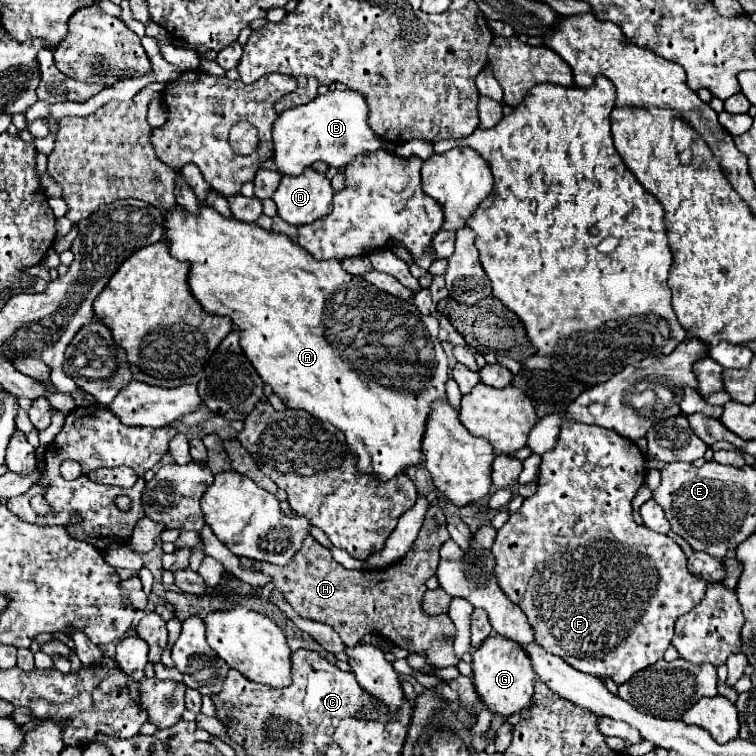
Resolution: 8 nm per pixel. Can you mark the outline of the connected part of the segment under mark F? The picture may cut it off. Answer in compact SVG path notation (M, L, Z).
M565 418L557 446L543 454L537 494L527 498L497 530L491 548L497 560L497 584L527 614L539 646L581 672L597 678L609 676L617 684L663 658L675 634L675 620L693 610L709 586L707 580L689 572L687 556L671 536L657 534L633 520L631 502L645 484L645 476L645 454L629 438Z

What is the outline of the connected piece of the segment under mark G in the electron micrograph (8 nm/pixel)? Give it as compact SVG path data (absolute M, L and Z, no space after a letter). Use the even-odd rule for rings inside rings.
M501 634L485 638L485 642L475 650L473 654L473 682L481 696L481 700L487 704L489 710L501 716L511 716L519 712L521 708L531 704L531 696L535 692L535 670L531 664L531 658L521 646Z

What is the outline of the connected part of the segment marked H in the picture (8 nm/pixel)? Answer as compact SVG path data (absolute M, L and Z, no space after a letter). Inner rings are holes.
M431 506L425 514L425 522L413 548L403 560L385 568L347 570L335 562L327 550L321 550L321 544L311 534L303 540L301 550L287 566L255 562L253 558L245 556L241 556L239 562L243 570L271 576L275 590L285 596L285 600L301 618L329 624L341 636L345 646L355 646L365 634L377 634L409 652L427 652L433 666L445 668L457 664L453 654L453 622L447 612L431 616L421 608L423 596L427 592L425 582L437 572L439 548L445 540L449 540L445 514L441 508Z

